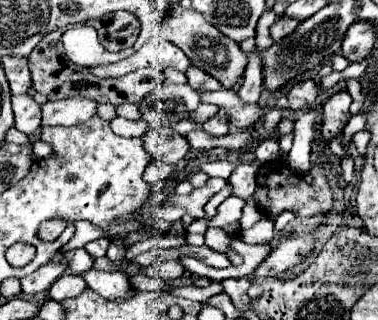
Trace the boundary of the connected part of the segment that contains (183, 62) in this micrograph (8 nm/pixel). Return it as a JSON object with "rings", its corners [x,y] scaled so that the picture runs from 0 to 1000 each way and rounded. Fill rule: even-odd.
{"rings":[[[399,125],[389,131],[368,163],[357,163],[347,181],[315,194],[315,200],[288,200],[288,206],[241,206],[235,225],[251,225],[251,238],[325,238],[336,225],[399,206],[415,219],[437,219],[437,213],[468,213],[479,225],[489,225],[500,213],[500,188],[495,175],[463,150],[463,138],[442,131],[442,125]]]}

